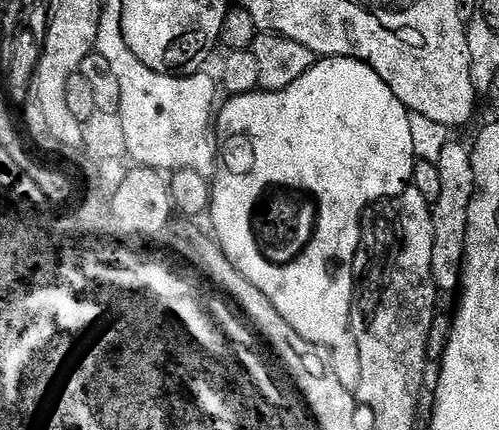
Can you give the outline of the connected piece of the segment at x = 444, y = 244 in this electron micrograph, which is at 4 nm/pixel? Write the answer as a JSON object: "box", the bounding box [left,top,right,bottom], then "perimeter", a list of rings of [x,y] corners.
{"box":[430,142,476,293],"perimeter":[[[450,142],[446,150],[442,150],[442,158],[438,158],[436,165],[438,174],[442,178],[442,191],[438,193],[438,202],[430,205],[434,230],[432,277],[441,293],[452,291],[455,293],[462,284],[466,234],[468,233],[468,207],[476,193],[474,166],[469,145]]]}

